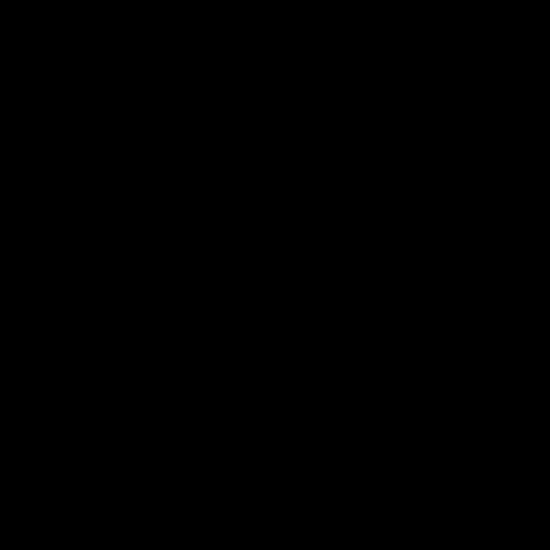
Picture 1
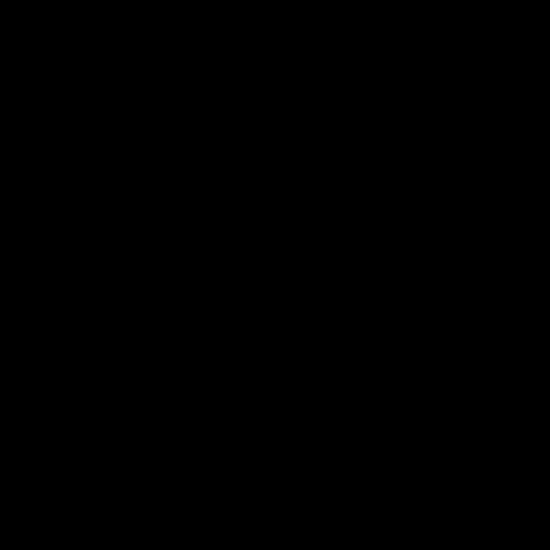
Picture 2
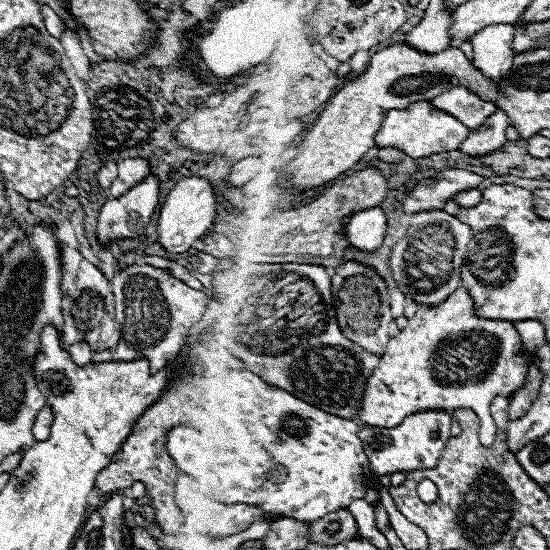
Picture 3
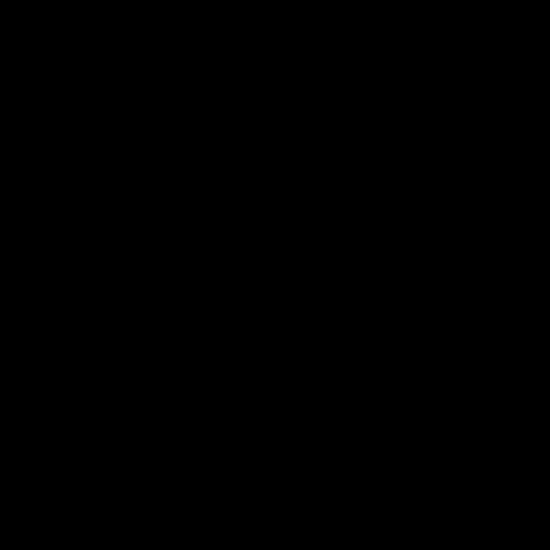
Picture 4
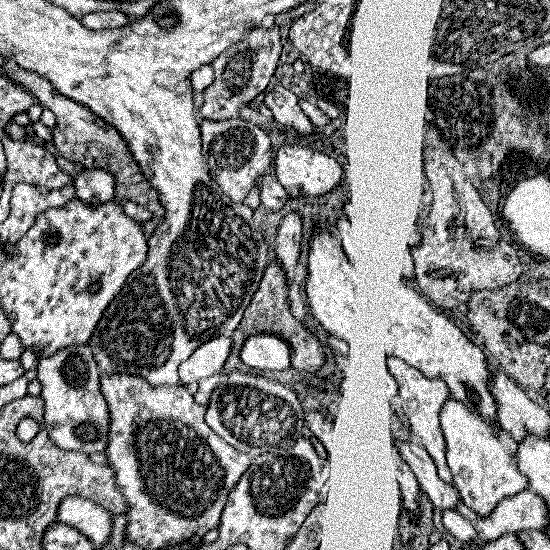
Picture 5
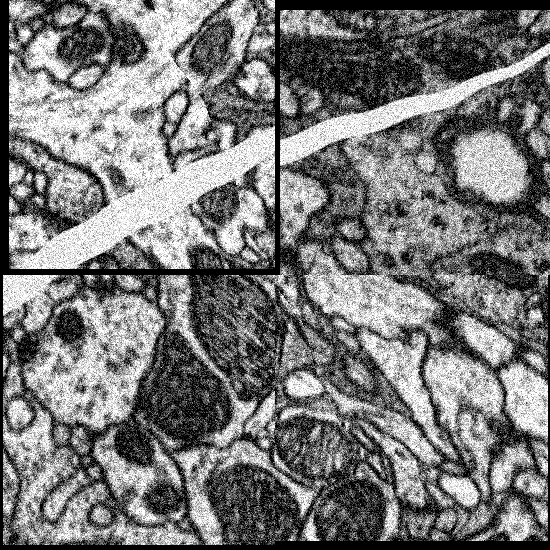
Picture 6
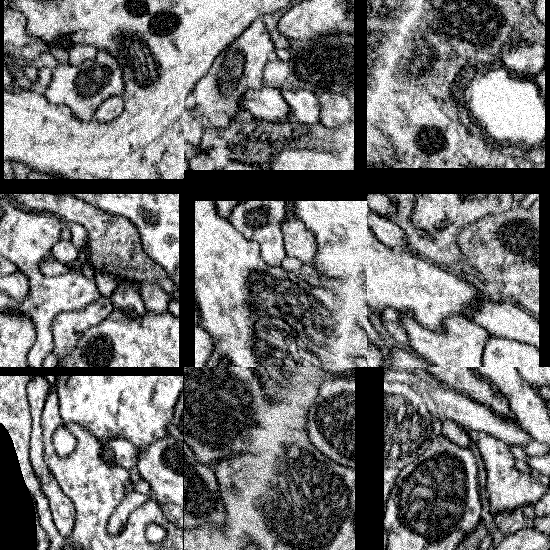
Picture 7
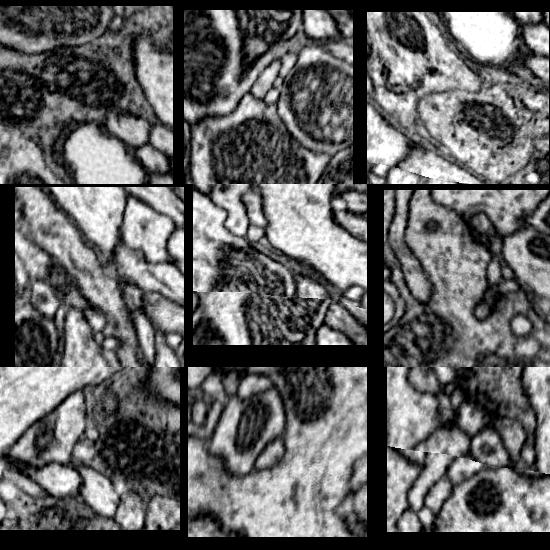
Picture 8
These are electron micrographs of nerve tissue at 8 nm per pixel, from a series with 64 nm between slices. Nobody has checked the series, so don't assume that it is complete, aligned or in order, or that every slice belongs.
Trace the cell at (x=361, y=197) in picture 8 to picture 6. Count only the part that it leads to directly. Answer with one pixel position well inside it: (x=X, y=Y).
(x=353, y=231)

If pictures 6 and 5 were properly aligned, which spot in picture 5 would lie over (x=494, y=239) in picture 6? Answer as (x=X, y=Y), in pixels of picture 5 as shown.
(x=522, y=277)

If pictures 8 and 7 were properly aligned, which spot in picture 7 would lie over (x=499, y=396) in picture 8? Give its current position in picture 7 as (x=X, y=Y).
(x=126, y=263)

